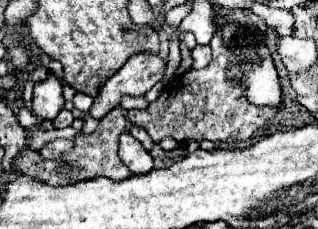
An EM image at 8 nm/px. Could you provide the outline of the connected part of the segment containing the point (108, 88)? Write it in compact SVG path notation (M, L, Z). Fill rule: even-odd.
M150 51L132 55L126 65L102 85L98 99L94 99L90 115L94 119L102 119L108 111L118 107L122 95L142 97L146 91L152 89L152 85L156 85L164 77L166 63L168 59L162 59L160 55Z

